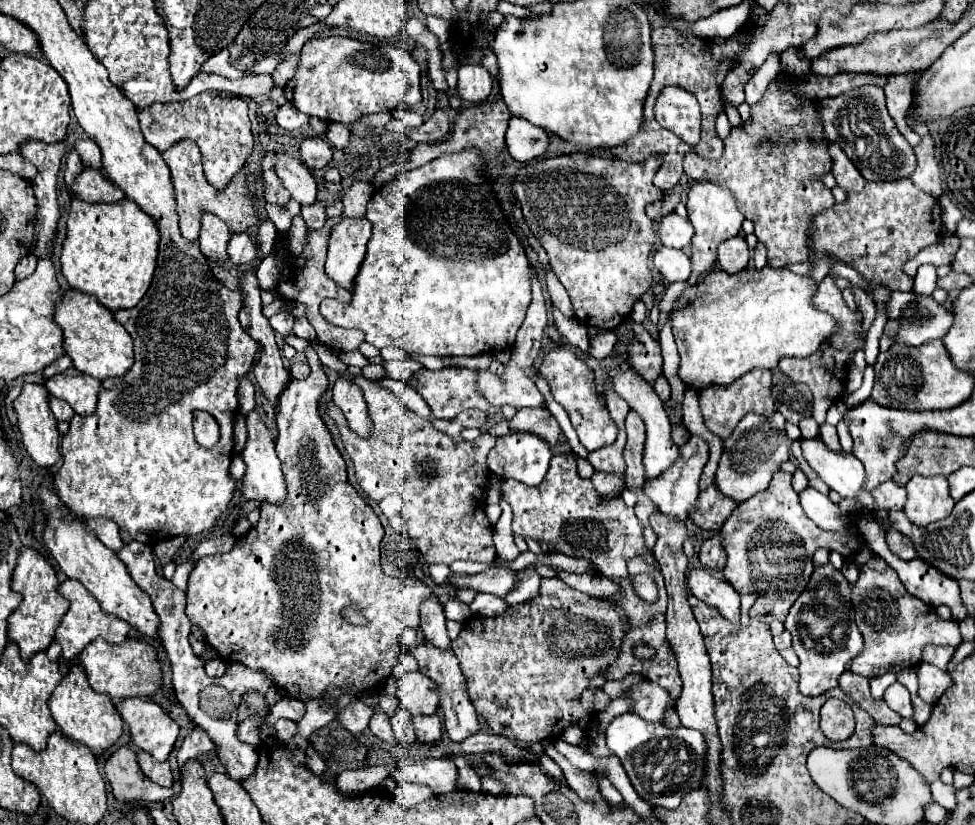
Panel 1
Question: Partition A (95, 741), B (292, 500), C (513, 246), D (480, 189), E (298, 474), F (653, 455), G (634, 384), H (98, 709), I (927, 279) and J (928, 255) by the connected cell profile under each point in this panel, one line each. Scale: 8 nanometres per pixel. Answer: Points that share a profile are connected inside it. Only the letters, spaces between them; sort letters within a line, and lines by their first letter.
A H
B E
C D
F G
I
J

